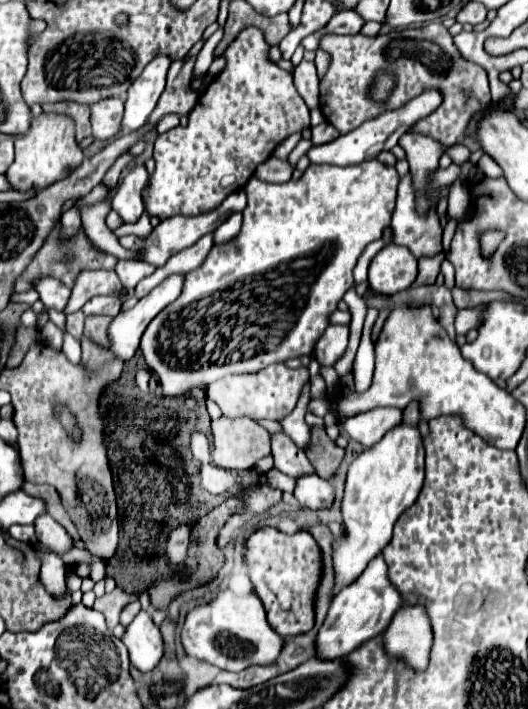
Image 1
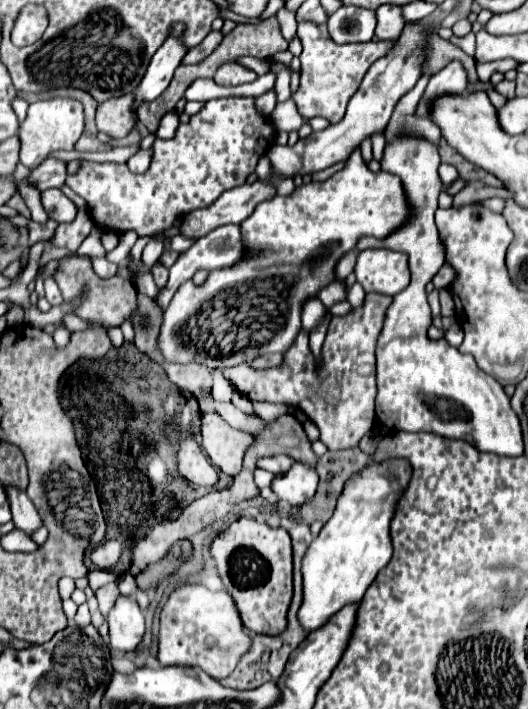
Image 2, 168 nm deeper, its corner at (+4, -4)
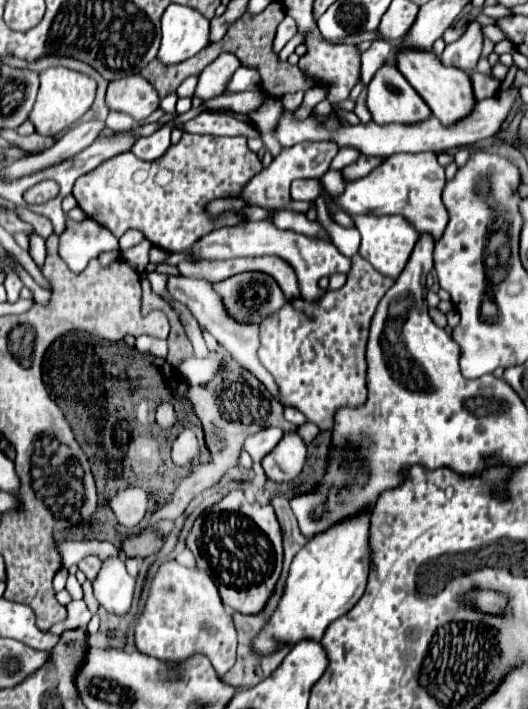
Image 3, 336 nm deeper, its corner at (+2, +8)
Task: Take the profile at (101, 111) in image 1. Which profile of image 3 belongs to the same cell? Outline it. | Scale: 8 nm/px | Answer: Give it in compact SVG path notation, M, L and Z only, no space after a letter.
M140 74L126 76L108 84L106 104L110 110L130 114L136 122L148 118L160 104L160 96Z

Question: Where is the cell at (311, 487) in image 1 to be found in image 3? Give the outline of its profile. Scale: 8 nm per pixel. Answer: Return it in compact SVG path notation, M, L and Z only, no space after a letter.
M296 432L284 434L274 450L262 458L266 476L274 482L288 482L296 478L306 464L306 446Z

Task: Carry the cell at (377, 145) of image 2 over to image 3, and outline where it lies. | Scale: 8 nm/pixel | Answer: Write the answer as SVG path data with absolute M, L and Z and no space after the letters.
M365 88L356 100L356 106L354 109L354 113L361 120L362 123L367 123L370 120L372 120L371 114L370 112L368 112L368 109L366 108L366 94L367 89Z

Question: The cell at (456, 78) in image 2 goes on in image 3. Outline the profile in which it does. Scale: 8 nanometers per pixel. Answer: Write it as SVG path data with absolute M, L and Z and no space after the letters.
M472 22L466 32L452 44L446 46L442 54L442 62L446 66L456 66L462 70L472 70L476 68L476 62L482 52L482 24Z

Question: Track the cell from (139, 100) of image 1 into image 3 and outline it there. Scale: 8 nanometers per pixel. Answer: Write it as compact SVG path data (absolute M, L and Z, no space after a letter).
M170 4L162 16L162 46L158 60L178 64L210 44L210 20L190 6Z

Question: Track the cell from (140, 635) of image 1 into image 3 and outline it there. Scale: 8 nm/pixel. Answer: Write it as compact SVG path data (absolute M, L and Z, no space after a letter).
M110 556L102 562L98 576L92 580L92 588L100 606L112 614L124 614L132 606L134 578L126 572L118 556Z

